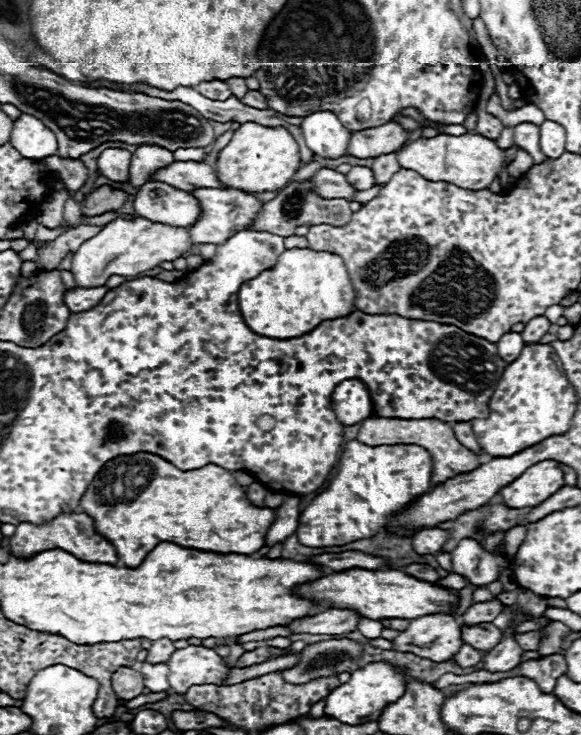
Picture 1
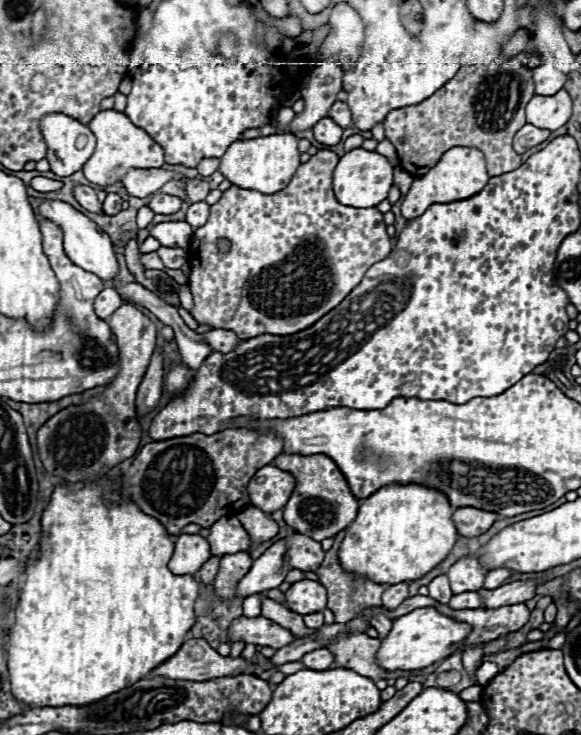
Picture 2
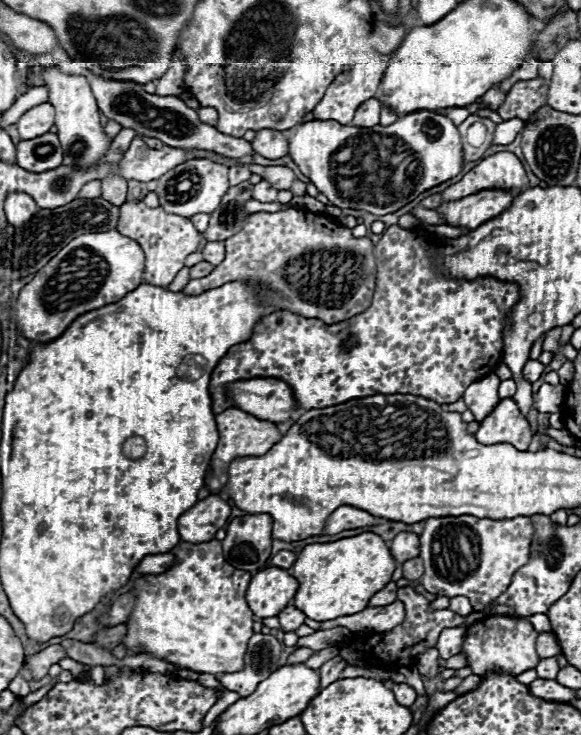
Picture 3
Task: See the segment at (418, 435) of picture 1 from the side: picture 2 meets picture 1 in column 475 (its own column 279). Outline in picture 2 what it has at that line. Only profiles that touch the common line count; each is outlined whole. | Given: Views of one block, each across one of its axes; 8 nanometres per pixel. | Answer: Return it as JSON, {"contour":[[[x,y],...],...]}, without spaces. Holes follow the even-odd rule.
{"contour":[[[278,454],[272,460],[272,466],[290,472],[294,476],[294,492],[284,506],[284,520],[288,526],[292,526],[298,534],[310,536],[318,542],[324,538],[336,536],[340,530],[344,530],[358,512],[358,500],[350,492],[346,478],[342,476],[340,468],[330,460],[326,454],[314,454],[314,456],[302,456],[302,454]]]}

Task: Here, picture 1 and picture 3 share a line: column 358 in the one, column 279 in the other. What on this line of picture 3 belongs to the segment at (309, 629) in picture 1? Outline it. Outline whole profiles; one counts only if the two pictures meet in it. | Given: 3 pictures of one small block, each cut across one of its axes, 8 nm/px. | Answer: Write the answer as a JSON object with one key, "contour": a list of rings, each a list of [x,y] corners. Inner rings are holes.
{"contour":[[[290,604],[288,608],[284,608],[284,610],[278,614],[278,618],[280,618],[280,626],[284,628],[284,632],[296,630],[296,628],[302,626],[304,620],[306,620],[306,616],[302,616],[302,612],[298,612],[298,608],[294,608],[292,604]]]}

